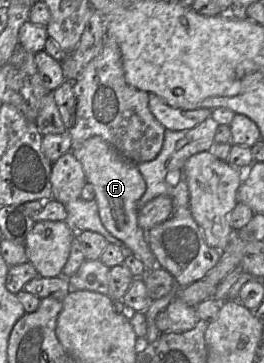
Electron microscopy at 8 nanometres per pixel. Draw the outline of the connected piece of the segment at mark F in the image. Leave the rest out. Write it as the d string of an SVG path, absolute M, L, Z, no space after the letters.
M93 136L81 144L74 144L73 155L82 164L86 181L93 185L99 216L107 231L128 248L130 254L142 261L145 273L156 267L152 253L143 231L137 223L137 202L146 190L146 182L137 164L124 158L114 147L100 136Z

